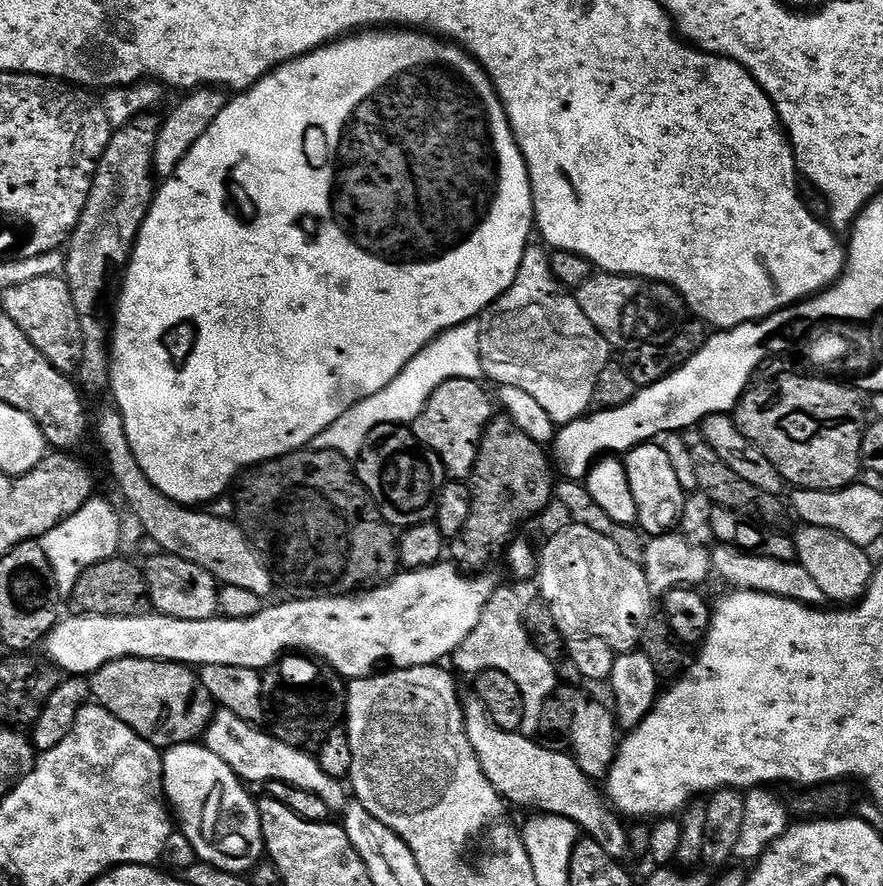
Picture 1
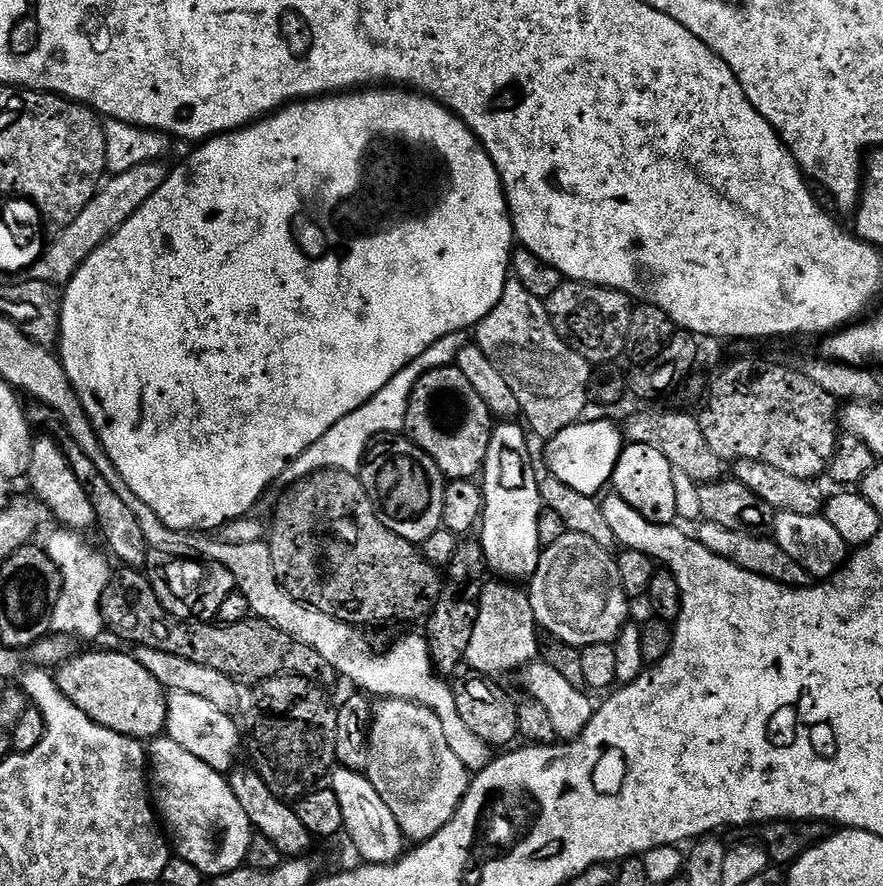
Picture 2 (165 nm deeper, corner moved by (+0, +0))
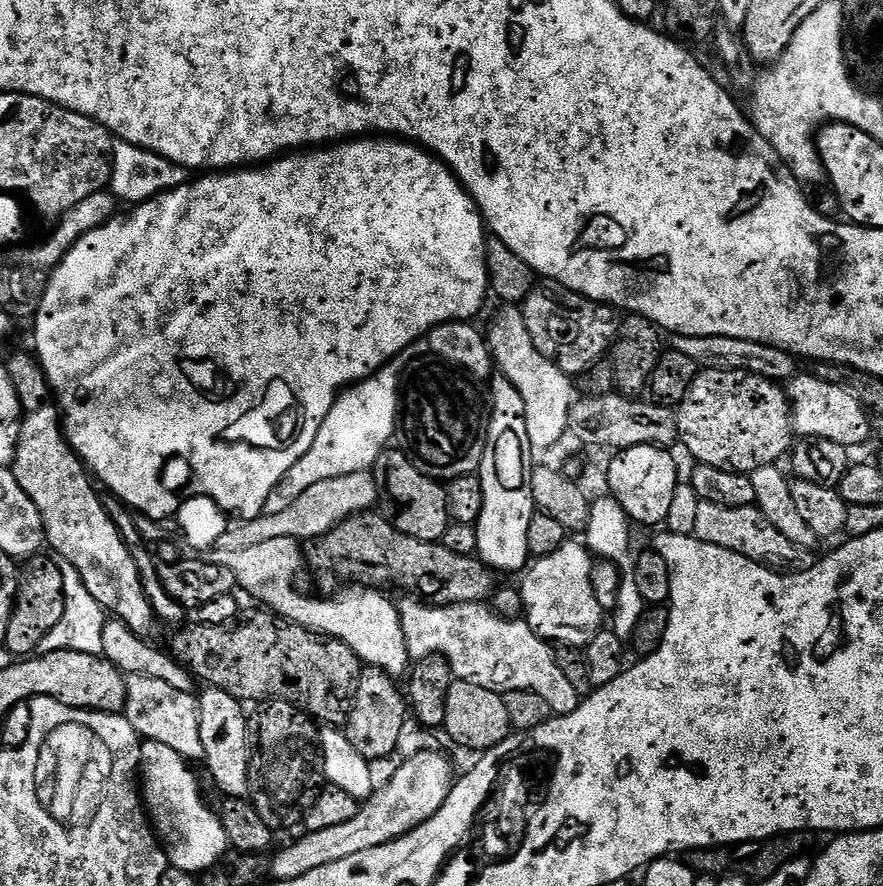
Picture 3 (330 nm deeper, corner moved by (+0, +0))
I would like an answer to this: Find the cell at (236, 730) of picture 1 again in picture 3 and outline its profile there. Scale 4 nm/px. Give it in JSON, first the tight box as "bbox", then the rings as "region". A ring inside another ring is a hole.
{"bbox":[126,677,203,762],"region":[[[131,677],[128,680],[126,715],[130,726],[134,726],[136,733],[144,740],[162,742],[162,746],[170,746],[170,750],[178,750],[178,754],[189,762],[203,761],[200,706],[192,692],[174,690],[174,686],[166,686],[166,682],[158,678]]]}

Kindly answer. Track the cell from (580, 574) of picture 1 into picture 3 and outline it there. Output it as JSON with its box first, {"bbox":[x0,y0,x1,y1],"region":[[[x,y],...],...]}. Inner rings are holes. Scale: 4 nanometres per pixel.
{"bbox":[522,542,606,646],"region":[[[565,542],[558,550],[554,550],[554,554],[539,557],[535,561],[536,565],[533,563],[523,573],[523,576],[525,575],[524,586],[522,585],[523,615],[526,617],[529,626],[546,641],[555,642],[557,645],[587,646],[605,627],[606,609],[600,605],[600,597],[596,595],[594,557],[592,553],[588,551],[583,543],[572,543]]]}

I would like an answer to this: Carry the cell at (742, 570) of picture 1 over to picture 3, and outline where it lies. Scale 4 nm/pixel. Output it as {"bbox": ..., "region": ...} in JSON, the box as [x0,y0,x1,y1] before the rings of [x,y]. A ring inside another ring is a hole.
{"bbox":[694,500,818,574],"region":[[[701,500],[694,535],[702,542],[710,542],[710,546],[722,546],[722,550],[734,550],[734,554],[742,554],[742,558],[750,558],[750,562],[758,562],[763,568],[771,568],[773,572],[781,574],[810,570],[818,559],[813,549],[794,546],[794,542],[790,542],[790,538],[785,538],[772,525],[770,518],[762,515],[755,506],[731,508]]]}

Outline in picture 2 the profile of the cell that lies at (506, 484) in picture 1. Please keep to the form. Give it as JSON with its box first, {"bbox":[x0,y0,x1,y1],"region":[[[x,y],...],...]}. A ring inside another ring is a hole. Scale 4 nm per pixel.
{"bbox":[427,539,486,674],"region":[[[465,539],[458,546],[451,564],[446,569],[440,585],[440,596],[432,605],[427,617],[428,649],[432,651],[432,663],[441,673],[449,674],[465,663],[467,647],[473,637],[475,623],[478,622],[480,595],[486,583],[484,553],[475,539]]]}

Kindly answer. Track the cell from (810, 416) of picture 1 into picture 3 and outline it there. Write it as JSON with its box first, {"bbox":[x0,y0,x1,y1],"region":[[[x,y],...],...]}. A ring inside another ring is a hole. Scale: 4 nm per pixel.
{"bbox":[676,369,798,474],"region":[[[703,369],[697,375],[694,386],[690,386],[690,394],[686,394],[686,398],[678,405],[676,412],[676,425],[680,431],[679,443],[684,444],[684,448],[693,456],[696,464],[705,464],[706,466],[714,466],[721,468],[727,472],[742,472],[751,474],[757,472],[760,468],[771,468],[779,465],[780,459],[787,457],[794,447],[794,441],[797,439],[798,433],[792,427],[792,406],[788,402],[787,391],[777,381],[767,380],[758,374],[750,374],[749,372],[727,372],[726,370],[710,370]]]}

